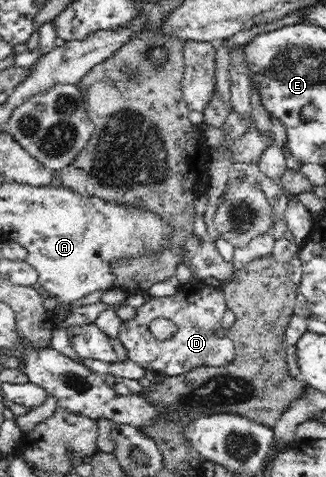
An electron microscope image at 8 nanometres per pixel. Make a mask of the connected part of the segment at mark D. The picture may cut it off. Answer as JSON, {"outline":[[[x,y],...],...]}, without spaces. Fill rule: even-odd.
{"outline":[[[190,280],[180,286],[174,296],[148,299],[137,309],[132,320],[122,322],[119,339],[134,363],[167,377],[178,377],[202,366],[222,367],[235,356],[233,340],[223,334],[220,326],[226,310],[227,303],[220,288],[207,285],[204,281]],[[156,318],[171,320],[176,325],[176,332],[166,340],[156,339],[149,327]]]}

